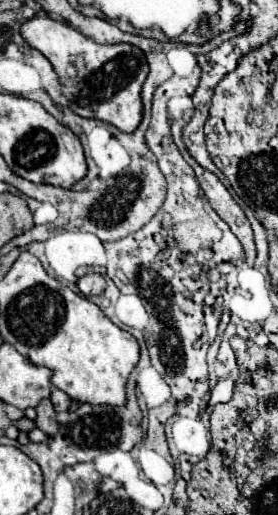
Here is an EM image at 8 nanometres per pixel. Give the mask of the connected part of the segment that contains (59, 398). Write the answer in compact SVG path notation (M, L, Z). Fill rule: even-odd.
M51 389L51 403L53 403L53 407L55 407L55 411L57 413L61 413L61 411L67 411L69 409L69 405L71 405L71 399L69 399L69 395L67 393L63 393L61 389Z

